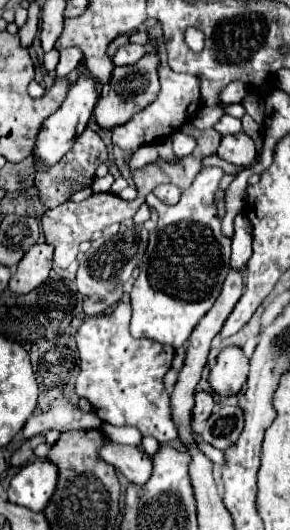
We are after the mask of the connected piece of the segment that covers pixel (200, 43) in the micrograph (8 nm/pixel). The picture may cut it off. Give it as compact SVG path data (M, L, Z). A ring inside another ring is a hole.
M187 28L187 30L185 30L185 42L187 42L187 46L189 46L191 50L201 52L201 48L205 46L205 36L203 36L203 32L199 32L197 28Z

